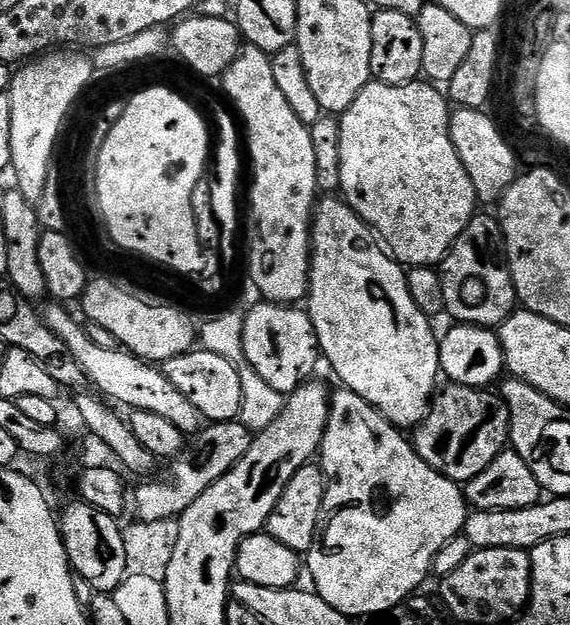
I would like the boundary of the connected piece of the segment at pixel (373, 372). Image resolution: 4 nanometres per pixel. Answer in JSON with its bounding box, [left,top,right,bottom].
[308,196,442,428]

